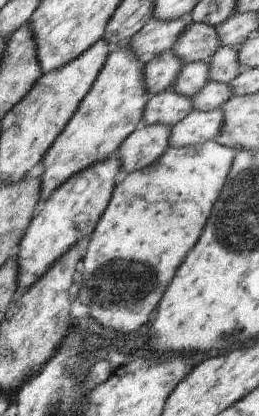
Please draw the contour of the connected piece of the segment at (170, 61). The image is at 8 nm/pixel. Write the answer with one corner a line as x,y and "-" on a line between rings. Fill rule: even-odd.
170,51
146,59
143,77
148,95
153,96
170,89
183,65

